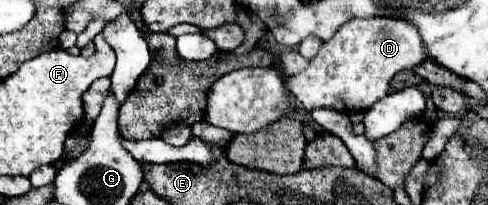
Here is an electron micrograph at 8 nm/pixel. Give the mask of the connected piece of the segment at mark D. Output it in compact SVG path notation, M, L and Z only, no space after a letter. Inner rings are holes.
M389 17L355 19L347 21L347 25L343 25L331 41L323 43L317 57L311 59L311 65L305 71L287 79L287 89L305 111L313 111L317 107L337 109L337 101L341 101L347 111L367 111L377 99L383 99L389 93L389 83L397 71L411 69L425 59L427 55L423 53L423 41L419 37L419 31L411 23Z

